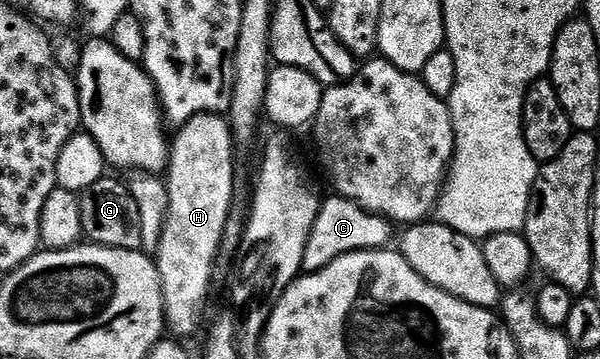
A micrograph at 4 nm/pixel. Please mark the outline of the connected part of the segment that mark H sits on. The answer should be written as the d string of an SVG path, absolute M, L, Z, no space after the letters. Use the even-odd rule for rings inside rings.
M198 113L177 130L178 138L173 138L168 166L168 211L166 225L162 228L162 238L156 250L158 274L162 280L162 294L166 308L166 324L175 338L186 339L198 329L202 321L202 308L210 293L210 280L214 277L214 260L219 260L222 235L234 202L234 134L230 132L230 122L225 116L212 113Z

